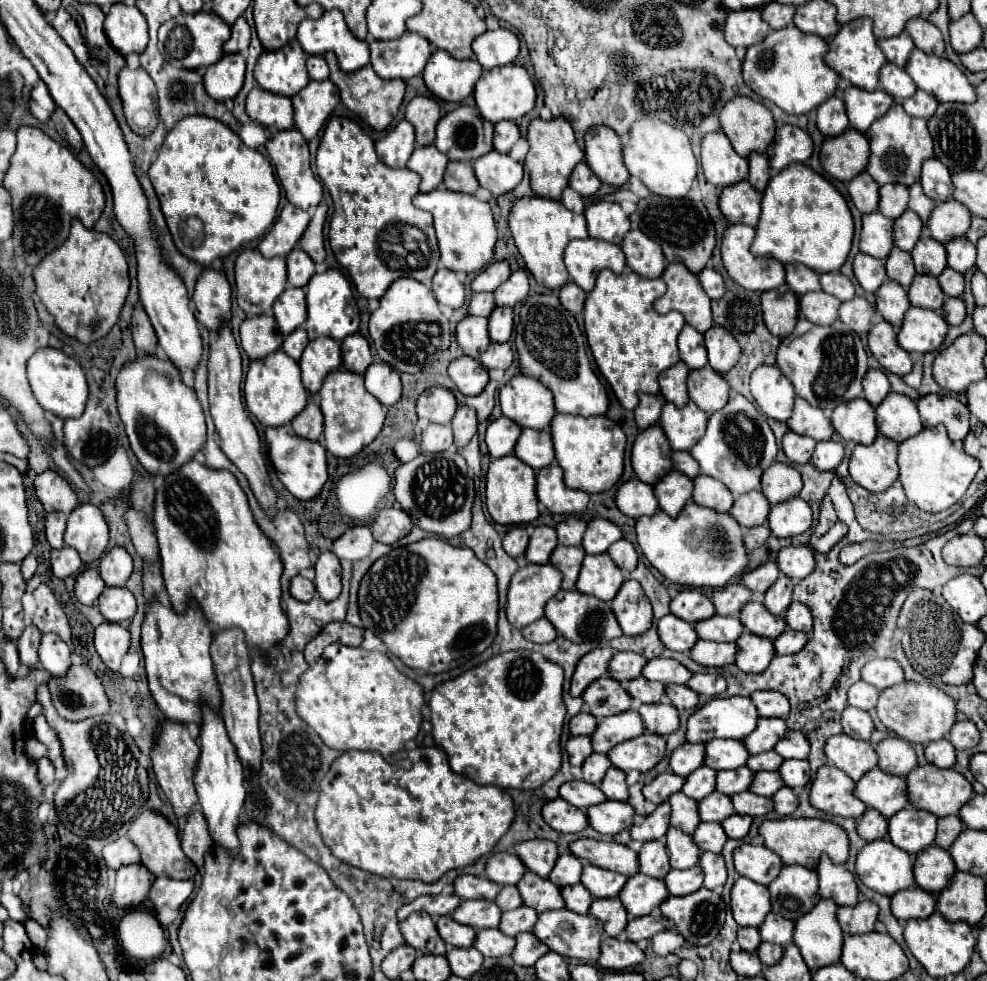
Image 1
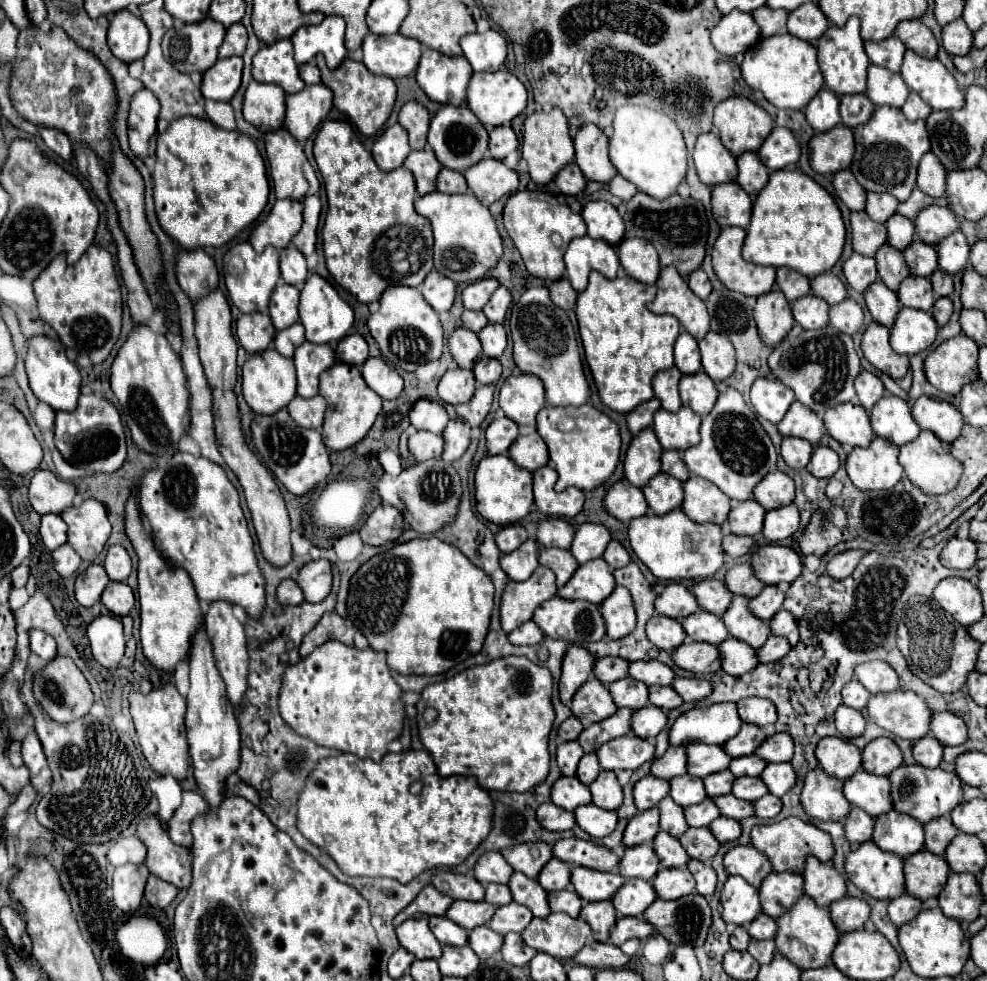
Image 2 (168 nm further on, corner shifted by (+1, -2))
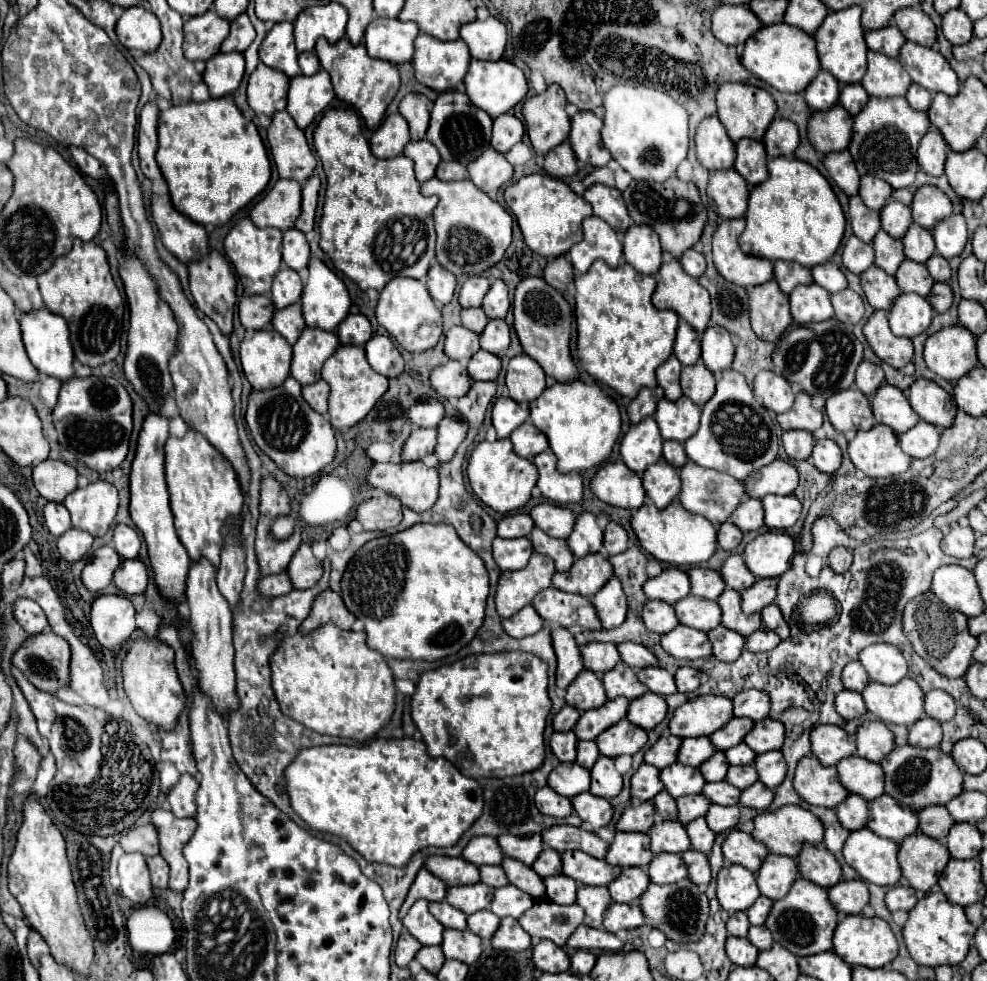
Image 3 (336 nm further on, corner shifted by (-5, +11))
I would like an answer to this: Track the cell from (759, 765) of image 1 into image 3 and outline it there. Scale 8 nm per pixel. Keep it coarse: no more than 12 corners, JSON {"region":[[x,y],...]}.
{"region":[[740,742],[724,750],[730,764],[752,764],[756,754]]}

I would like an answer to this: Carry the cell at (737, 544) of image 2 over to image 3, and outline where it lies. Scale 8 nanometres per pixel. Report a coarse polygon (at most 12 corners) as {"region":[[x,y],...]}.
{"region":[[726,520],[718,528],[718,544],[732,552],[742,542],[742,530]]}

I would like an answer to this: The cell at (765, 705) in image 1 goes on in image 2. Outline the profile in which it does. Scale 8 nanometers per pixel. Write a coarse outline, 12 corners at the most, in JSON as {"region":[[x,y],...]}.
{"region":[[748,697],[736,703],[744,723],[776,723],[776,707],[768,699]]}

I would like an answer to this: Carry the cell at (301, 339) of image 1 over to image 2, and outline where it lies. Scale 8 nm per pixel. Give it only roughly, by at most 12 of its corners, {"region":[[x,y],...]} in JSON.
{"region":[[302,323],[276,333],[274,349],[284,357],[304,343]]}

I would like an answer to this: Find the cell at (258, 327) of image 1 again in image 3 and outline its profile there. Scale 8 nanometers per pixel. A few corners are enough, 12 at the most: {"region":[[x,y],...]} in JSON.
{"region":[[246,296],[238,316],[248,332],[270,326],[276,308],[268,296]]}

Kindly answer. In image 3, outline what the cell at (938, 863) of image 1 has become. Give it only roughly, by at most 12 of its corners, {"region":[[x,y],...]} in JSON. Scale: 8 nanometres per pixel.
{"region":[[920,832],[898,852],[902,876],[914,890],[938,882],[950,852]]}

